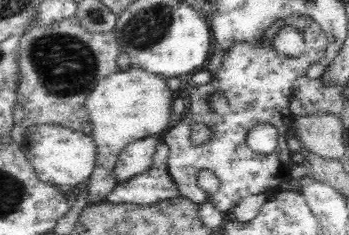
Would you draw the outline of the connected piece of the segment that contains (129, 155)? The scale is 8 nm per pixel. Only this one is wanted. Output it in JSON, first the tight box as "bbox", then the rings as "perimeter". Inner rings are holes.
{"bbox":[114,135,161,183],"perimeter":[[[155,135],[138,139],[125,146],[115,165],[114,177],[117,178],[117,183],[127,183],[149,170],[153,165],[157,143],[161,140],[161,135]]]}

